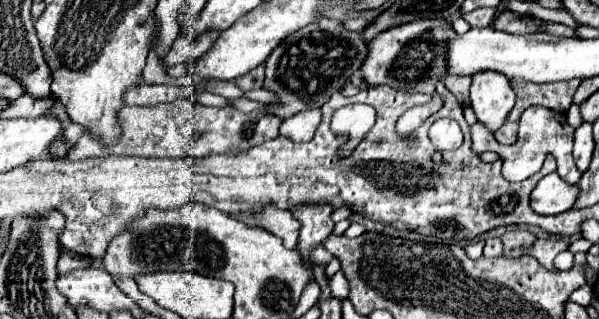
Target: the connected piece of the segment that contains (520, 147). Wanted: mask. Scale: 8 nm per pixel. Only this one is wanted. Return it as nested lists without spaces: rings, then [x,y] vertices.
[[[529,107],[523,115],[521,115],[521,125],[519,125],[519,141],[515,145],[501,145],[497,143],[497,139],[493,137],[493,133],[489,133],[481,123],[475,123],[471,127],[471,151],[475,155],[481,155],[485,151],[493,151],[497,155],[501,155],[505,159],[503,163],[503,177],[507,181],[513,181],[513,183],[519,183],[519,181],[525,181],[529,179],[531,175],[535,175],[545,157],[551,153],[555,159],[557,159],[557,173],[563,181],[567,181],[569,185],[577,185],[577,181],[581,179],[581,171],[575,167],[575,161],[573,161],[573,133],[575,129],[567,123],[567,117],[565,113],[553,113],[551,109],[545,109],[545,107]]]

